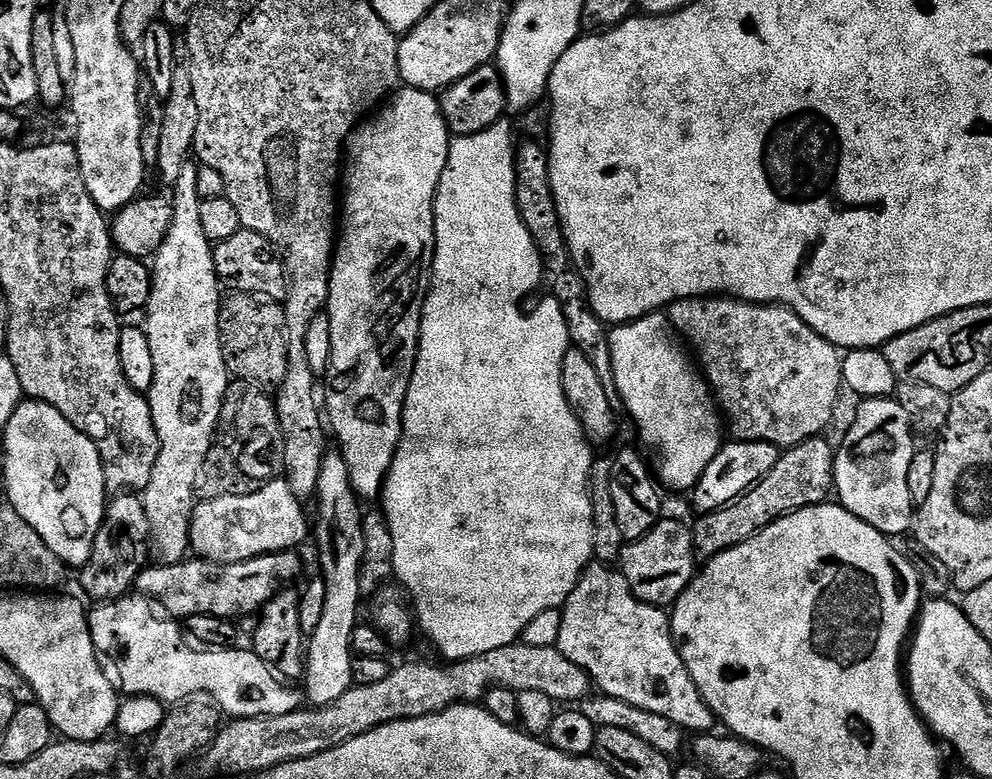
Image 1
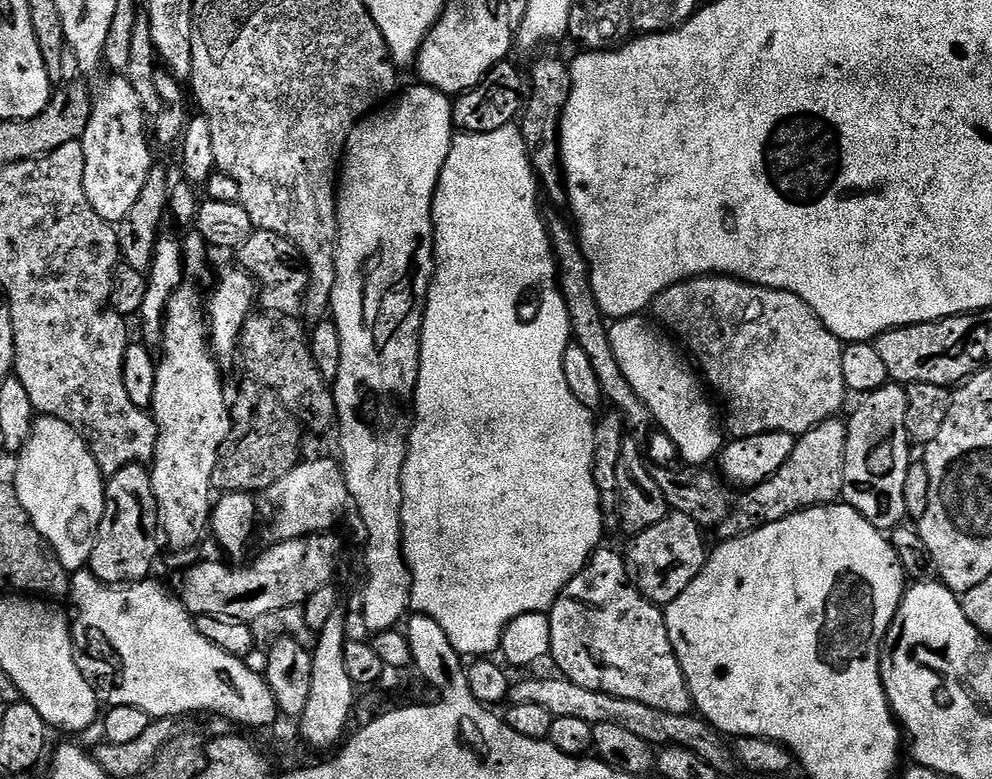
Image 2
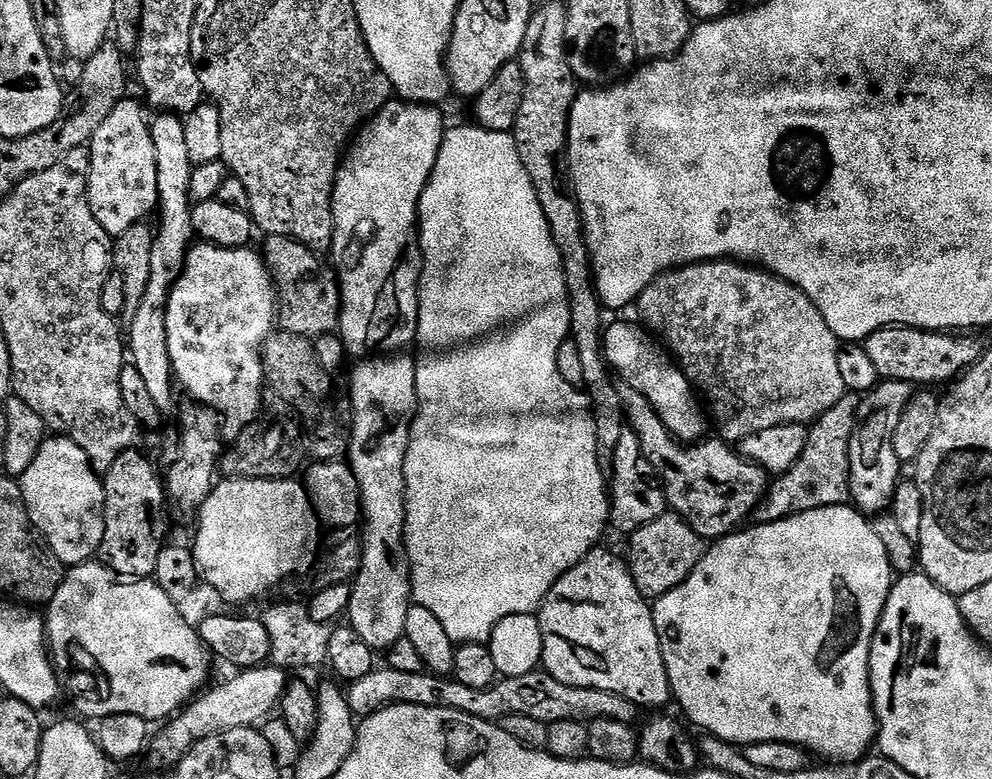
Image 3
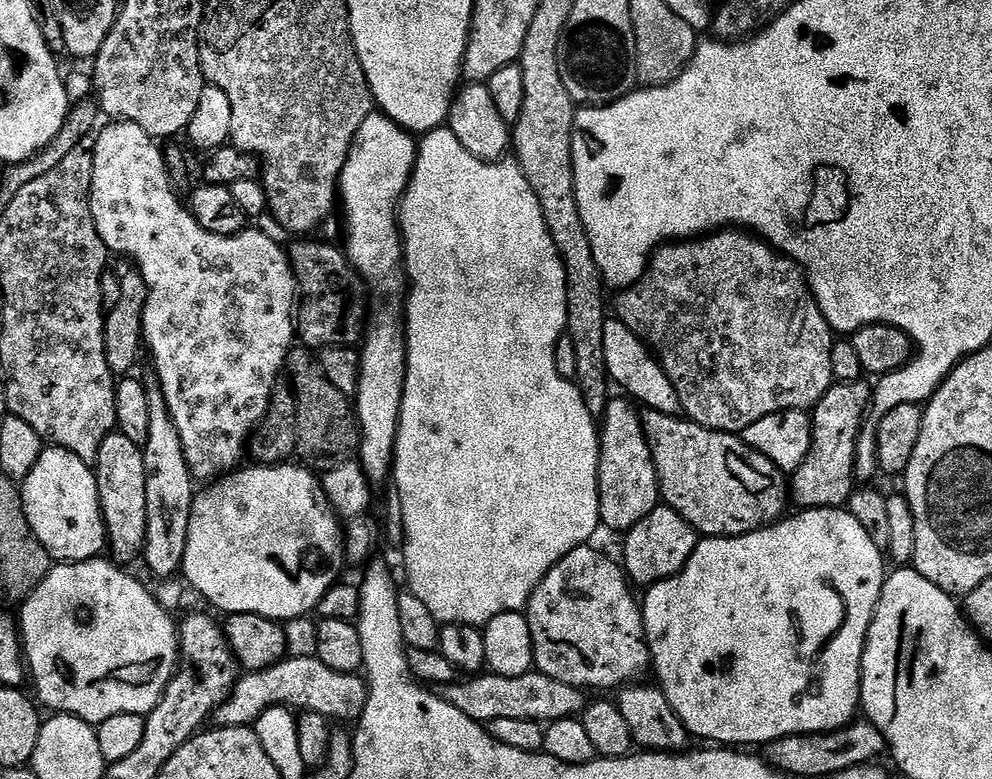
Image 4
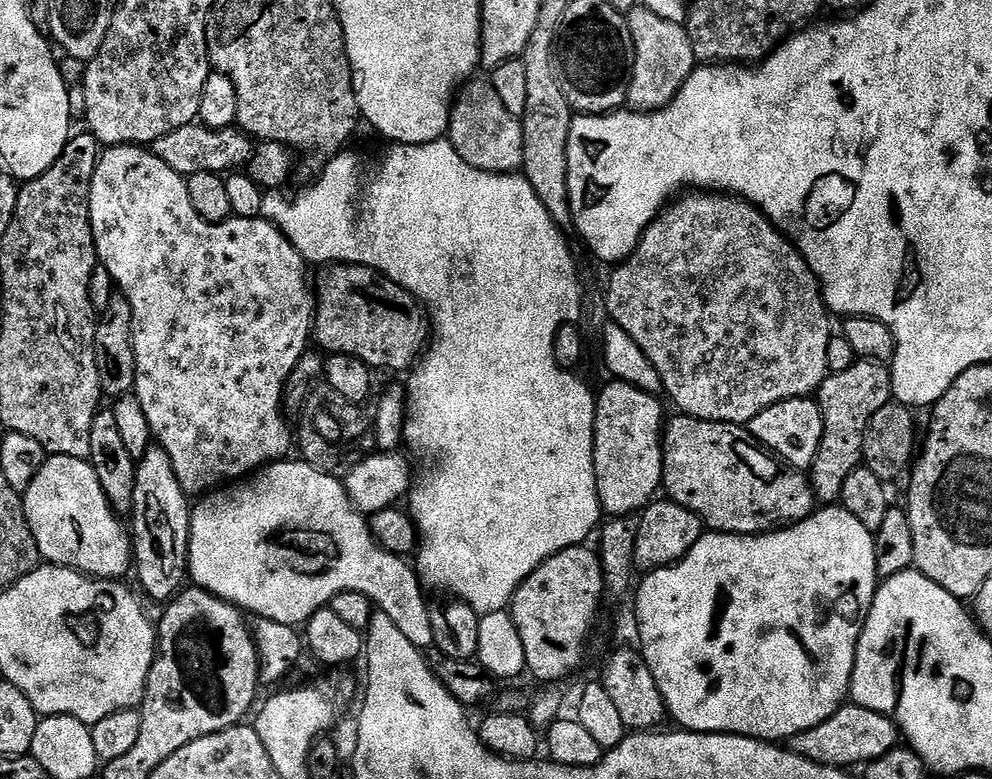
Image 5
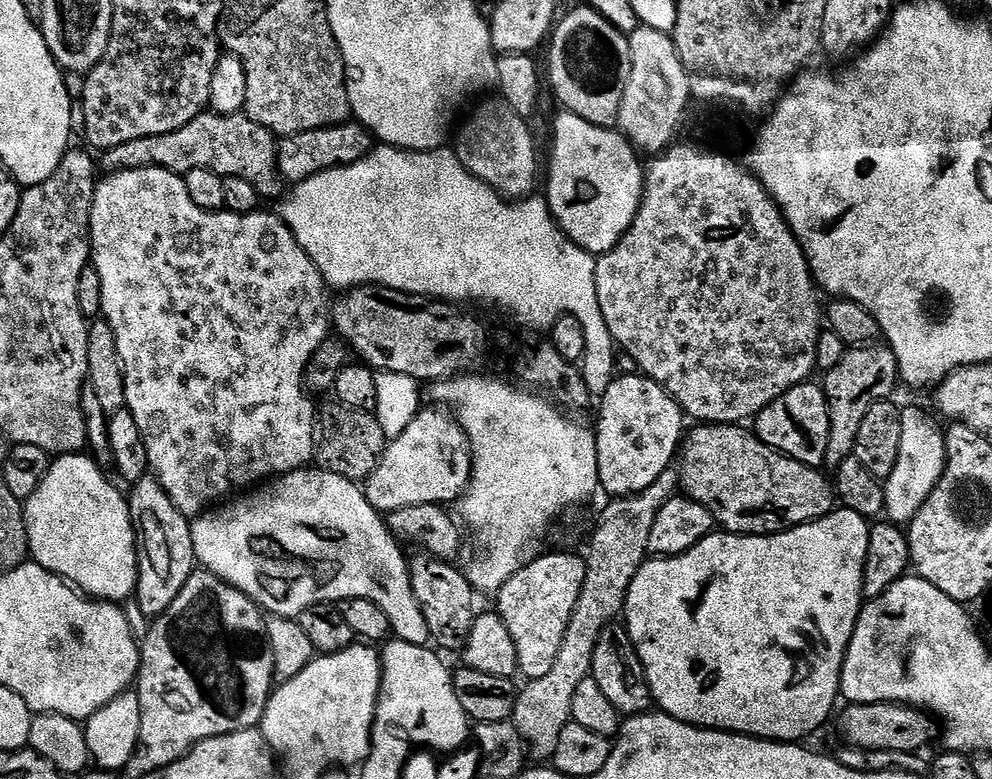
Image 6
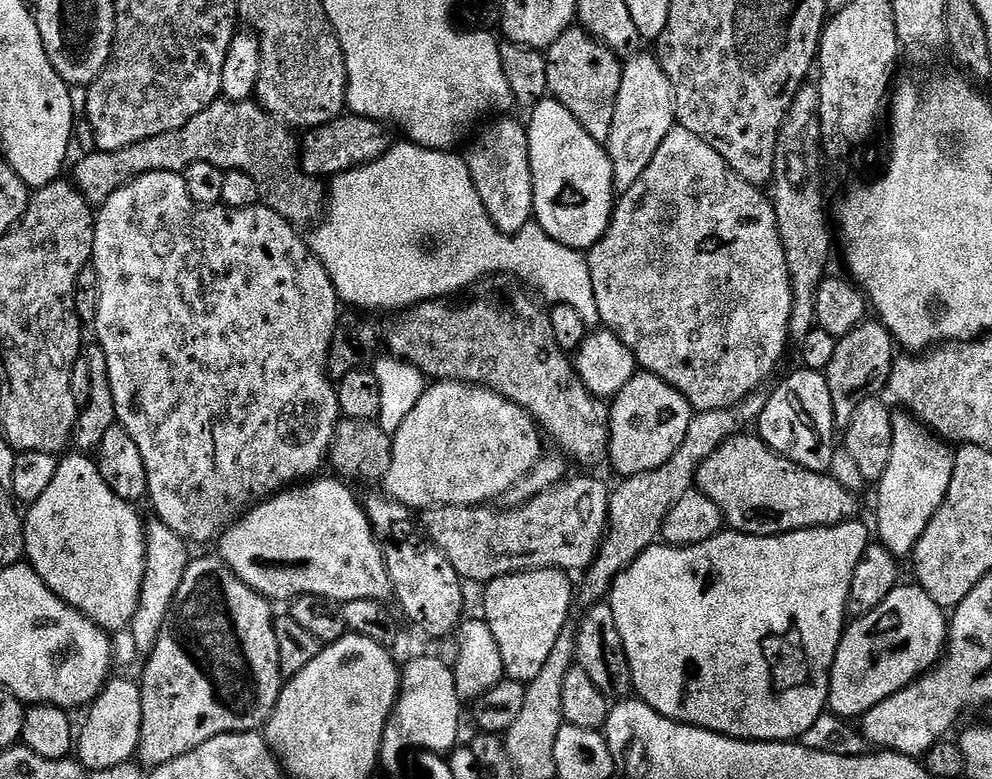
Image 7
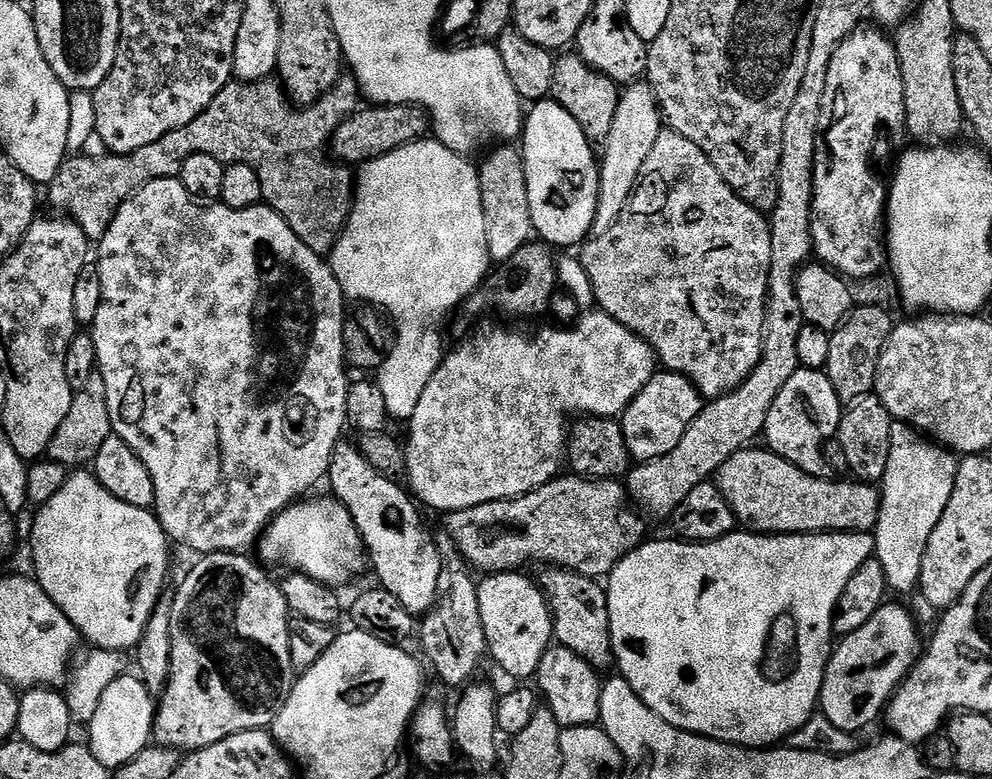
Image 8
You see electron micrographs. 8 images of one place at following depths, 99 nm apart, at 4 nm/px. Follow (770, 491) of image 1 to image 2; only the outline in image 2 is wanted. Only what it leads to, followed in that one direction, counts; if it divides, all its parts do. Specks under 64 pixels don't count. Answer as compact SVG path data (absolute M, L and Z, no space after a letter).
M840 418L824 420L814 430L807 432L805 436L799 437L796 442L794 454L766 482L755 484L753 488L741 491L740 497L735 497L734 503L728 513L728 517L718 526L719 539L721 541L733 540L739 536L745 536L748 532L755 532L763 524L782 522L782 518L790 518L807 508L821 508L823 504L835 504L844 494L844 467L846 466L846 438L848 437L847 423Z

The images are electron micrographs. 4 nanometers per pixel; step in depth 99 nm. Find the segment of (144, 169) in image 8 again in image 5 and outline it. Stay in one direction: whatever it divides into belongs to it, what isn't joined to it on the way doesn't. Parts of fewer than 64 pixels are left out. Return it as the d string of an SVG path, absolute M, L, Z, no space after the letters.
M193 122L166 134L156 141L154 151L170 170L174 170L182 177L193 176L199 172L214 172L228 174L233 170L240 170L252 159L254 151L253 137L239 127L206 128L199 122Z

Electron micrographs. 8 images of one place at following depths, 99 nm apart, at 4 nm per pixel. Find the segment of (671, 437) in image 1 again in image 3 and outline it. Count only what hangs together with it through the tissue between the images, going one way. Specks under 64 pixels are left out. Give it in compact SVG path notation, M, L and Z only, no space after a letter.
M636 322L633 324L609 323L604 330L604 356L608 359L609 369L623 383L638 390L638 394L642 394L642 398L646 398L650 406L654 406L654 410L662 418L664 425L672 431L672 435L677 440L699 442L705 439L704 416L706 420L706 412L702 407L701 397L680 369L680 365L661 347L653 333Z

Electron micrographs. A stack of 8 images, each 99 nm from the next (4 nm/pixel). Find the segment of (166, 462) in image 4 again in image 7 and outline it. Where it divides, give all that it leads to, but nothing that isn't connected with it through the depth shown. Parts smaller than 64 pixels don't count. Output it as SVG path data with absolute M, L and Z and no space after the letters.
M152 518L147 521L144 530L144 545L148 548L148 562L144 565L144 585L140 591L138 610L132 619L130 631L135 637L141 657L148 658L151 652L153 655L157 651L162 639L162 626L170 614L170 606L176 600L178 586L182 586L182 578L190 563L190 544L176 534L166 522Z

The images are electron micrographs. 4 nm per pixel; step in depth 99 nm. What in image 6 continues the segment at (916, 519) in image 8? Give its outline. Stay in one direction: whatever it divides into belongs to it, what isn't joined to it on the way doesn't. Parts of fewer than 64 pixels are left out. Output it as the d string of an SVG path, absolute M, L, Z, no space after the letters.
M900 408L902 442L898 446L898 462L894 462L894 474L890 474L888 479L883 481L884 511L887 519L893 524L911 524L918 510L922 510L926 498L930 498L934 486L938 486L944 473L946 432L943 427L940 429L941 421L931 411L929 412L924 408Z

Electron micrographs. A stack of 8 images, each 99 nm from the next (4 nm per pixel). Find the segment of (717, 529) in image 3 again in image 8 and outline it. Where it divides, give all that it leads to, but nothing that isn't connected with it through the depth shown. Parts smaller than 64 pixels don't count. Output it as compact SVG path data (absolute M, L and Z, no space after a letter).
M749 446L735 452L716 471L716 488L730 502L736 523L741 529L757 534L803 534L805 532L872 532L880 513L880 488L855 478L819 480L786 462L778 454L769 452L767 447Z

